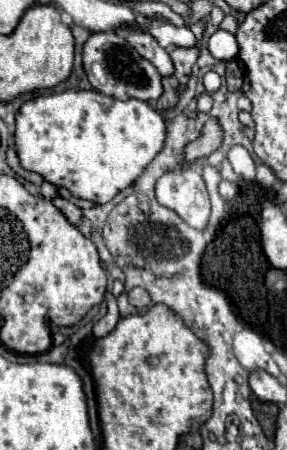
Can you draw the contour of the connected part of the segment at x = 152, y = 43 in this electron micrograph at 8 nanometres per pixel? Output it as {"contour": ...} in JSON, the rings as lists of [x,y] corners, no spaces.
{"contour":[[[134,30],[128,34],[128,44],[132,44],[136,48],[136,52],[140,52],[140,56],[144,56],[146,60],[150,60],[158,72],[162,76],[172,76],[174,74],[174,64],[172,58],[168,56],[168,52],[156,42],[156,38],[148,32],[142,30]]]}

